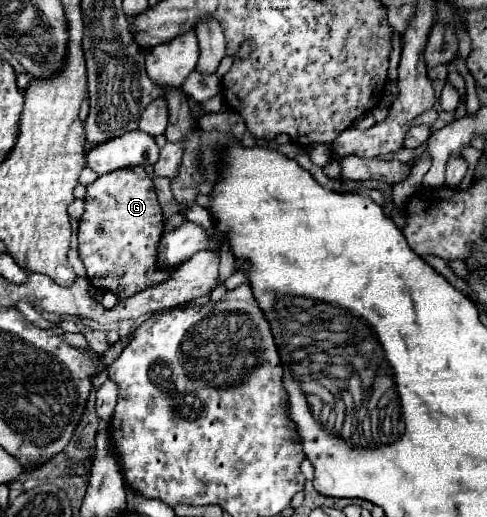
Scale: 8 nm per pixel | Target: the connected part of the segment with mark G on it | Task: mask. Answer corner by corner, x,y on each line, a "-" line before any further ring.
143,166
113,170
107,174
101,174
91,186
87,186
85,194
85,212
79,222
79,258
83,260
87,268
87,276
91,286
99,290
111,290
119,294
119,300
129,298
131,294
137,294
139,290
145,290
147,286
153,286
155,282
163,282
167,278
169,270
157,272
157,246
163,234
163,216
161,206
155,196
153,180
143,170

